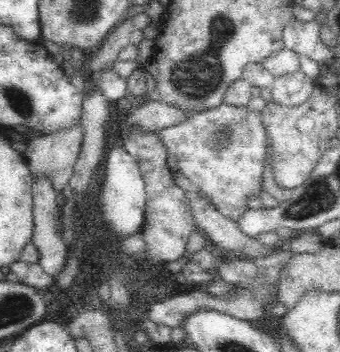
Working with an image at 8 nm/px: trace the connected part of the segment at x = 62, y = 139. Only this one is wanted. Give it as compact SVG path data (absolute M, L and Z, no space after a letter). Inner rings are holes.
M81 123L58 128L55 132L42 135L35 134L26 142L26 150L23 153L29 171L31 171L31 176L35 178L45 175L45 177L49 177L53 181L57 191L62 190L73 174L74 166L81 150L81 144L83 144L83 134L85 134L85 127Z

